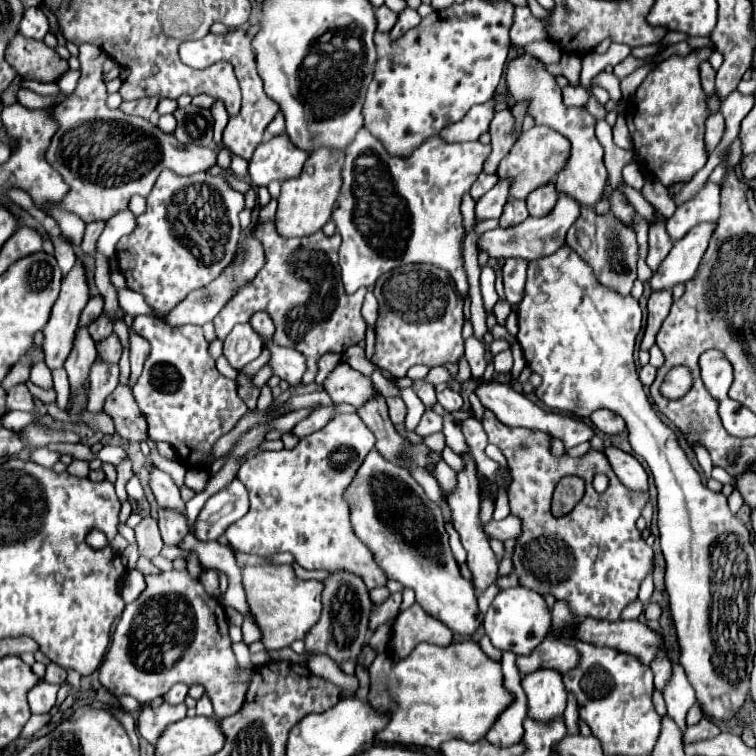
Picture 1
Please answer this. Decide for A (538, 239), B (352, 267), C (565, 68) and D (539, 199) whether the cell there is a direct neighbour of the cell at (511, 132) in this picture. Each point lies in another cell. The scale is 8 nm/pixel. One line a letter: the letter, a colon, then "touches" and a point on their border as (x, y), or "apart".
A: apart
B: touches (487, 157)
C: apart
D: apart

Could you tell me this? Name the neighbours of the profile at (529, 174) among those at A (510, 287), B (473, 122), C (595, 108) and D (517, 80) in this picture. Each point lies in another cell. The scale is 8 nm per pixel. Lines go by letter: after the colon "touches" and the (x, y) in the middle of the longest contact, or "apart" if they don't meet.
A: apart
B: apart
C: apart
D: touches (564, 137)

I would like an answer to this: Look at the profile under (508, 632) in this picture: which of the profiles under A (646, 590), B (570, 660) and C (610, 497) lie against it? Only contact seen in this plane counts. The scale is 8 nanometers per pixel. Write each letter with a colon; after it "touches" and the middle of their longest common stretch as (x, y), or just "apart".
A: apart
B: touches (534, 648)
C: touches (531, 589)

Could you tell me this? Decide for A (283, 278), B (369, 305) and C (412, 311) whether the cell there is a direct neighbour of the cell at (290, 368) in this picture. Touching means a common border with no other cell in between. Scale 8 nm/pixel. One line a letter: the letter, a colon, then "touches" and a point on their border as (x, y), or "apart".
A: touches (298, 351)
B: apart
C: apart

